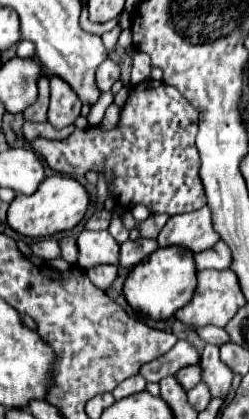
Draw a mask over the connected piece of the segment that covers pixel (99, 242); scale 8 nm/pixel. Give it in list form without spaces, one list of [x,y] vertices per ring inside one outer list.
[[[83,229],[77,235],[77,245],[79,245],[79,261],[77,265],[83,269],[111,263],[119,263],[119,243],[111,237],[109,231],[87,231]]]

